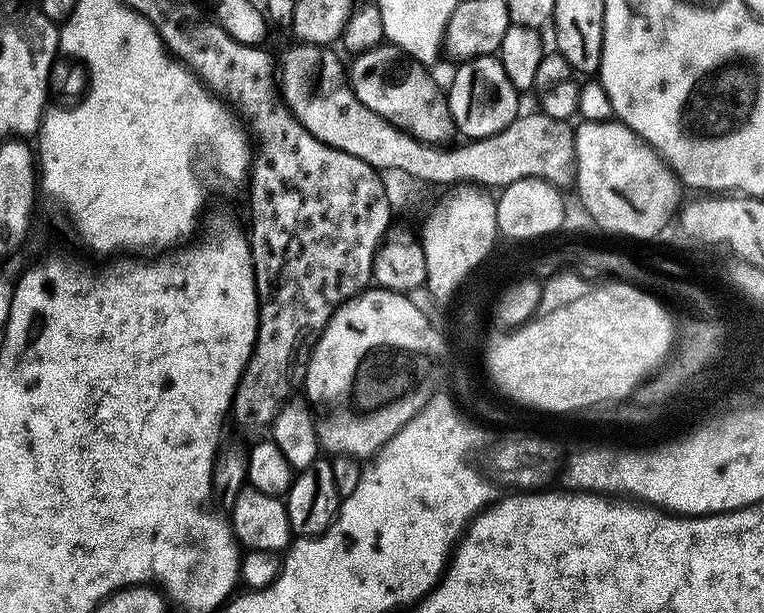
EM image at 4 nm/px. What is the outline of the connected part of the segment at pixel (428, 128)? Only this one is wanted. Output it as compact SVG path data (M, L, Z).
M387 42L359 53L350 70L352 93L374 114L386 118L396 128L409 132L424 144L439 145L454 129L452 112L448 109L448 97L436 85L425 65L404 55L395 44Z

